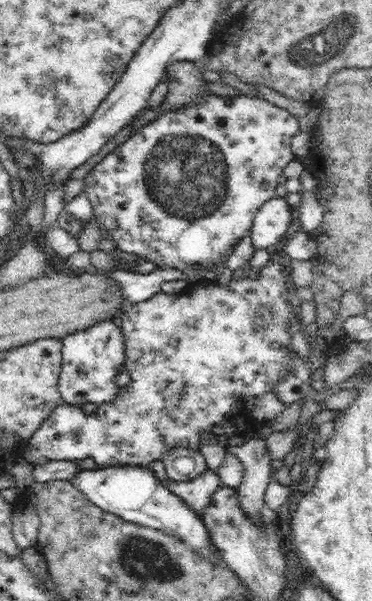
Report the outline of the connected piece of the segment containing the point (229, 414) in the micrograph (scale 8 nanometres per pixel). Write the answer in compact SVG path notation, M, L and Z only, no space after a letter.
M269 259L269 263L259 271L255 269L257 275L255 277L249 277L249 275L243 275L241 279L231 279L225 287L215 279L211 283L205 283L205 285L189 285L177 293L177 295L169 295L169 293L155 293L151 299L147 301L141 301L133 307L129 307L127 311L121 313L121 319L119 319L119 327L121 327L121 333L123 333L123 343L125 343L125 359L123 359L123 367L129 371L131 375L131 383L121 389L111 401L107 403L101 403L93 413L85 413L83 405L69 405L69 403L61 403L49 417L47 421L39 427L39 431L31 437L31 441L27 443L25 451L23 451L23 459L31 465L41 465L41 463L49 463L49 461L75 461L75 459L85 459L89 457L91 463L97 467L97 469L107 469L107 467L151 467L151 463L155 461L161 461L163 463L163 457L171 451L171 449L177 449L177 447L185 447L185 449L201 449L201 443L207 441L207 439L213 439L217 445L225 445L227 441L233 443L233 441L243 441L245 437L253 435L253 429L259 425L253 417L253 405L255 401L261 397L261 395L275 395L275 385L277 381L283 381L285 375L289 375L291 371L291 355L293 355L293 319L297 319L297 323L301 321L299 319L299 313L297 313L297 307L295 307L295 301L293 301L293 285L287 281L287 273L285 273L285 267L279 259Z

